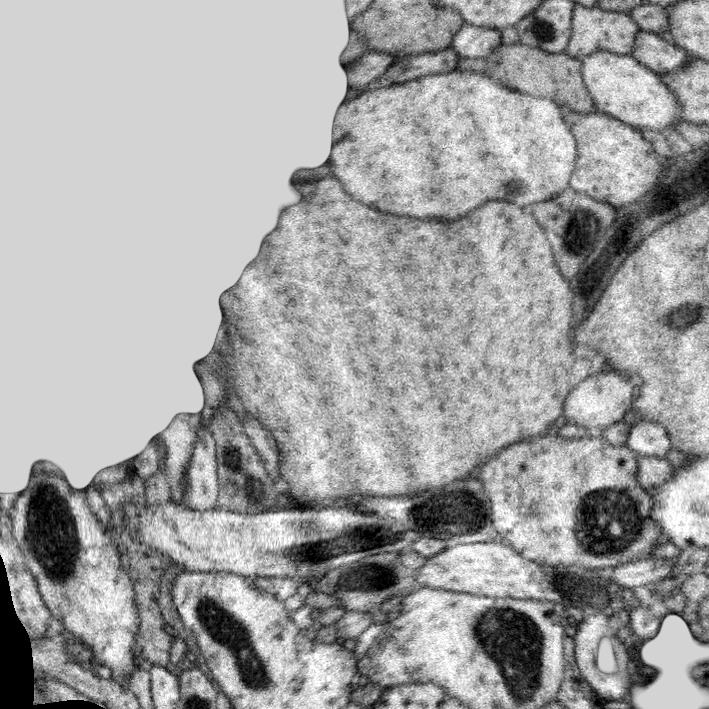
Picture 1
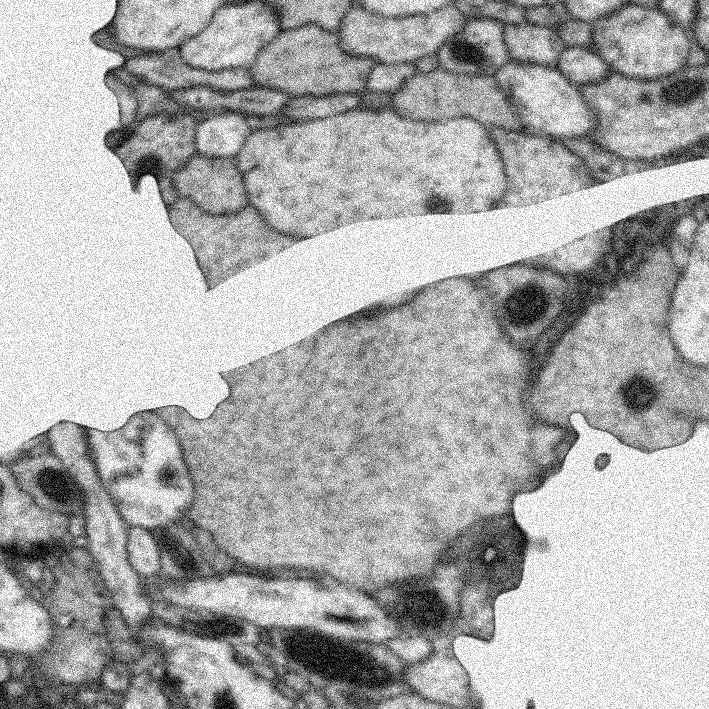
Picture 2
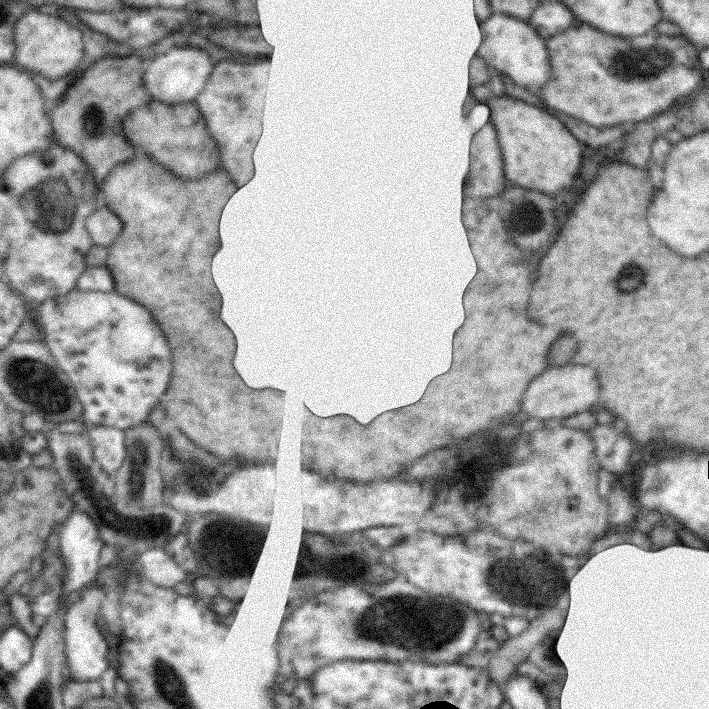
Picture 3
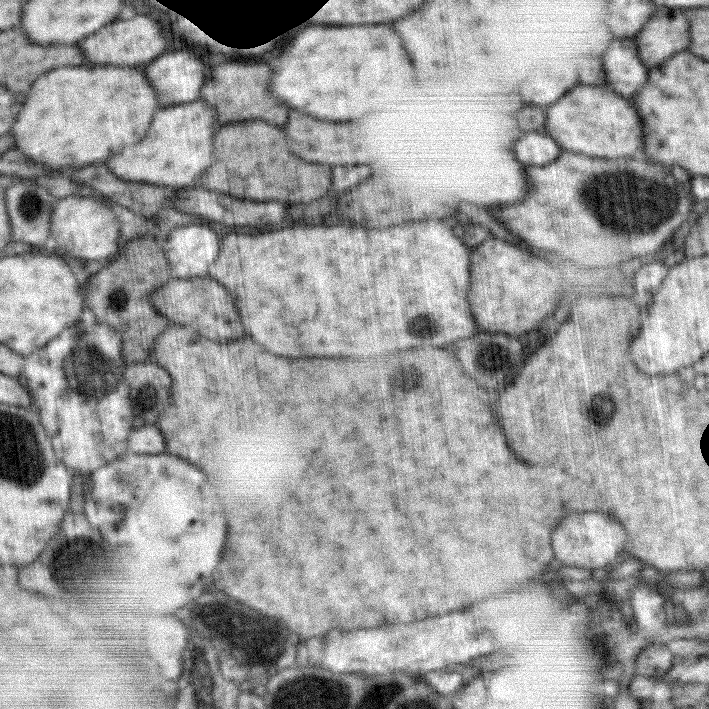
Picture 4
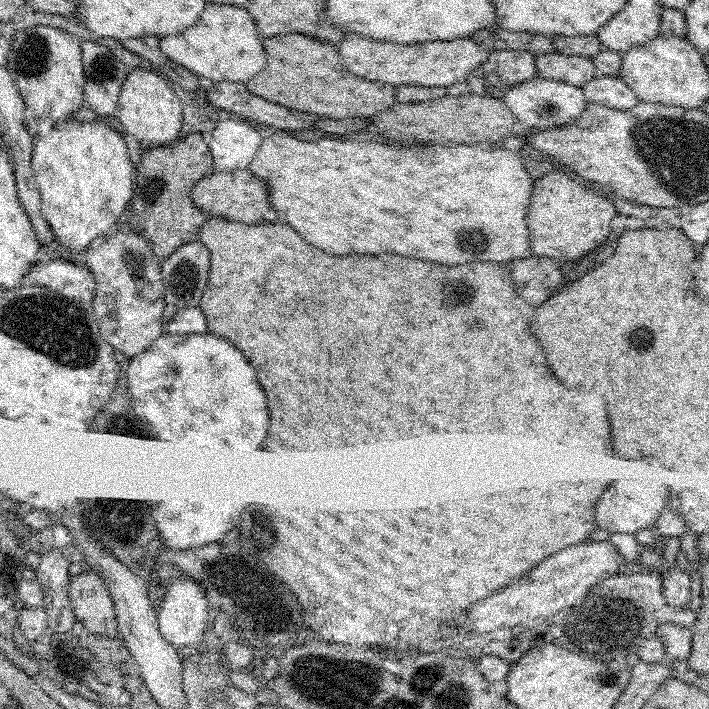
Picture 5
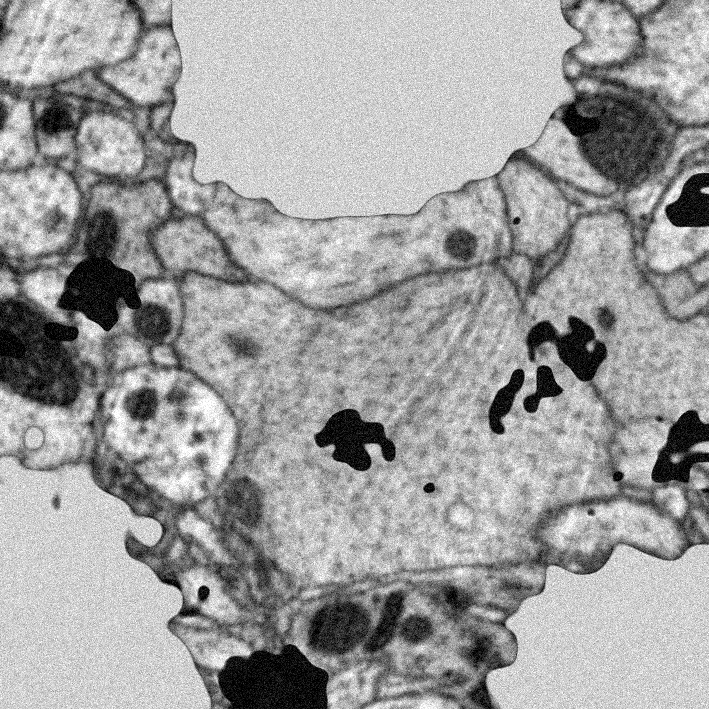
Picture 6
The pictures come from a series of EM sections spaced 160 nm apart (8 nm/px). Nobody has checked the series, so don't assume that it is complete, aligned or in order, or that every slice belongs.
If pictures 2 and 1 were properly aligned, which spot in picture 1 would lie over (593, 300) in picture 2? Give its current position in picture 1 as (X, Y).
(637, 224)

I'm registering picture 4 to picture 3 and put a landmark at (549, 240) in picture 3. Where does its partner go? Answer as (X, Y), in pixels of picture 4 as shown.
(516, 383)

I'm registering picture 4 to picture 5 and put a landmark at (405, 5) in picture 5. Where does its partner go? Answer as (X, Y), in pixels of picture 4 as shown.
(321, 84)

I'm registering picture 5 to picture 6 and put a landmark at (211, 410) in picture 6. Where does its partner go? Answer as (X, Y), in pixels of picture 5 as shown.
(246, 382)

